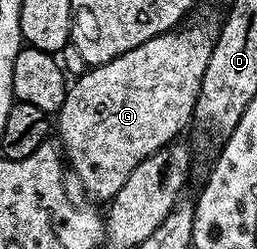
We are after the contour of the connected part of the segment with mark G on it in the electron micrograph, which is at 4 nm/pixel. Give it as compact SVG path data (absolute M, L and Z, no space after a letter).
M203 25L183 28L176 27L169 33L157 35L141 43L141 47L133 47L133 51L117 55L117 59L109 59L109 63L90 66L70 82L65 103L57 114L57 141L70 172L71 169L75 172L80 187L89 196L96 197L91 198L96 202L110 202L117 191L121 191L125 179L133 175L133 167L137 167L137 163L149 159L149 155L164 145L172 144L178 138L175 136L186 125L188 128L192 124L201 79L205 75L205 63L209 63L213 33Z

